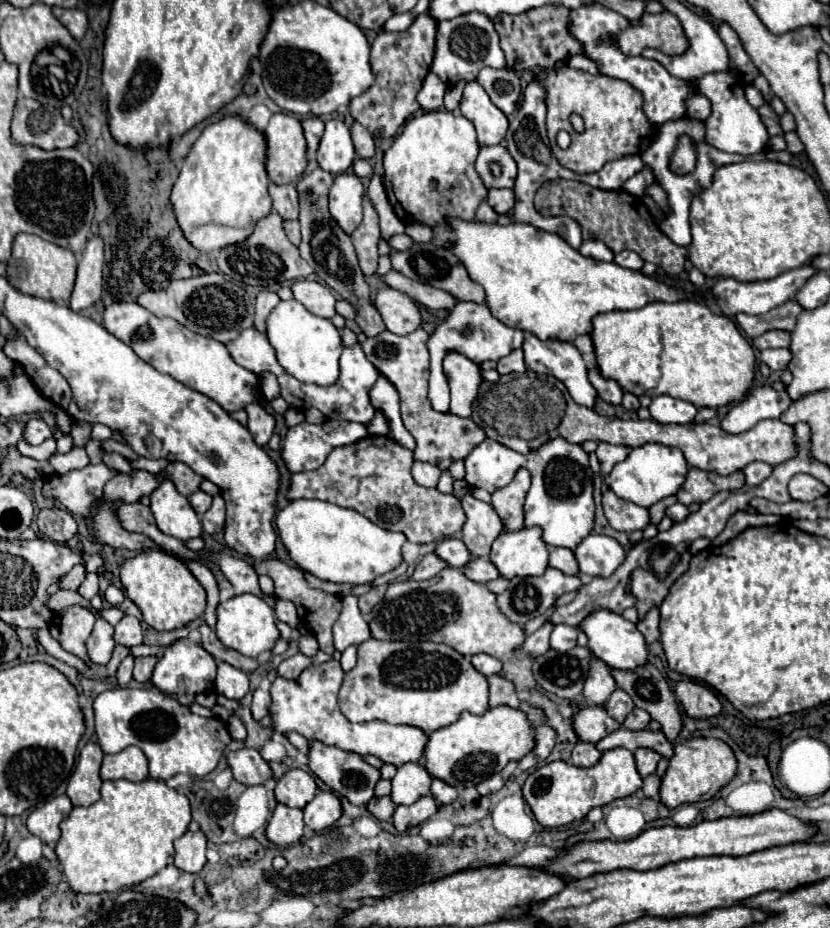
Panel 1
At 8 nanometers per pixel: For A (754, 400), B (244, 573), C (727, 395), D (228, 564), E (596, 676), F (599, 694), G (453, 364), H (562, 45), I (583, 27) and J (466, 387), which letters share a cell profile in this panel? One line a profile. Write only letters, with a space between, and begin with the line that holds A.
A
B D
C
E F
G J
H
I

